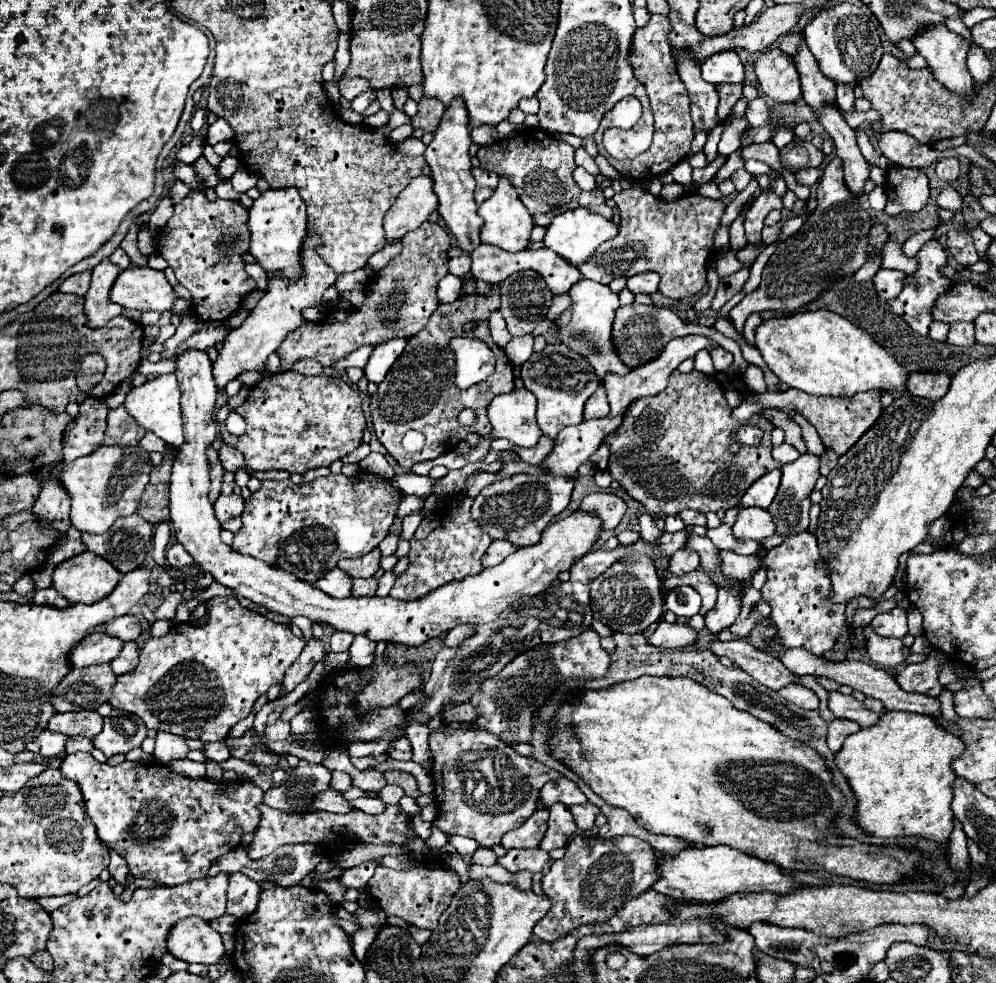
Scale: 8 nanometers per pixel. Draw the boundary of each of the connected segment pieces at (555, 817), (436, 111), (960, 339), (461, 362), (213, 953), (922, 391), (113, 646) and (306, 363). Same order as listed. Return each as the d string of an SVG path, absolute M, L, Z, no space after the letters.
M554 804L550 808L550 820L548 820L548 832L542 838L540 848L550 852L552 848L564 848L570 838L576 832L576 824L574 818L570 814L570 808L566 808L564 804Z
M422 98L418 102L418 112L412 118L412 138L422 138L426 132L434 132L442 120L444 104L434 98Z
M954 322L950 324L950 332L946 338L948 344L956 344L956 346L972 346L974 344L974 324L972 322Z
M456 338L450 342L456 354L456 386L470 388L494 372L494 352L476 338Z
M196 916L178 920L178 924L170 928L166 944L172 956L188 964L216 964L226 958L220 934L212 930L206 920L198 920Z
M914 372L908 378L906 390L912 396L920 396L926 400L940 400L948 392L948 386L950 386L950 378L944 376L942 372L936 372L936 374Z
M92 632L70 650L70 668L88 668L112 662L120 654L122 646L124 642L118 638L106 636L104 632Z
M300 360L300 362L294 364L292 370L300 372L300 374L306 374L306 376L320 376L324 372L322 364L318 364L316 360Z

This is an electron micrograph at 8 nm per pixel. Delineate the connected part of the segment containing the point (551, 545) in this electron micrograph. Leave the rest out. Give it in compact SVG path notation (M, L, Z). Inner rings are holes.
M188 350L184 352L180 358L176 358L176 378L182 390L182 414L184 414L184 436L186 442L180 448L178 456L174 458L174 466L172 466L172 480L170 480L170 520L174 526L174 536L176 540L186 548L186 552L198 560L198 564L202 566L202 570L212 572L214 580L220 582L226 588L232 588L236 592L236 596L244 596L248 600L252 600L254 604L266 606L272 612L284 614L284 616L306 616L312 622L318 624L330 624L336 630L346 630L352 634L362 634L368 636L374 642L386 640L386 642L396 642L396 644L404 644L404 646L420 646L436 636L446 634L448 630L452 630L458 624L488 624L492 620L498 618L498 614L502 614L512 602L524 598L524 596L536 596L540 592L544 592L546 588L552 586L552 582L558 578L560 572L570 570L574 562L578 562L582 556L586 556L590 552L590 548L596 544L598 536L600 536L600 518L594 514L586 514L586 512L574 512L568 518L562 518L554 524L550 524L544 532L542 532L542 540L536 546L526 546L526 548L518 548L518 552L514 552L512 556L508 556L504 562L500 562L494 568L486 568L476 576L466 576L464 580L458 582L450 582L444 584L442 588L430 592L428 596L414 600L414 602L404 602L404 600L396 600L392 596L386 598L330 598L324 596L324 592L318 592L316 588L312 588L310 584L302 582L302 580L294 580L294 576L290 576L290 572L282 572L280 568L270 568L268 564L262 564L262 560L254 560L252 556L242 556L238 552L234 552L230 546L226 546L220 540L220 522L214 516L214 508L212 502L208 500L208 490L210 490L210 468L208 468L208 458L206 458L206 450L208 446L218 438L218 430L216 430L216 420L214 416L214 404L216 404L216 384L214 384L214 376L212 376L212 362L208 360L206 352L200 350Z

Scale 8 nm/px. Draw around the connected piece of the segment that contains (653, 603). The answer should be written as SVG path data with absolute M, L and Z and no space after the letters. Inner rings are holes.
M630 556L612 564L606 572L590 582L590 606L596 620L610 626L614 632L646 632L652 624L660 622L664 614L664 596L658 570L652 564L650 556Z

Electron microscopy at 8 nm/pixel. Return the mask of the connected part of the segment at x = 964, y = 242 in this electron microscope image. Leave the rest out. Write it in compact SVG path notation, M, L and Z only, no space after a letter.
M950 230L947 233L946 245L950 256L964 267L979 261L972 236L966 230Z

